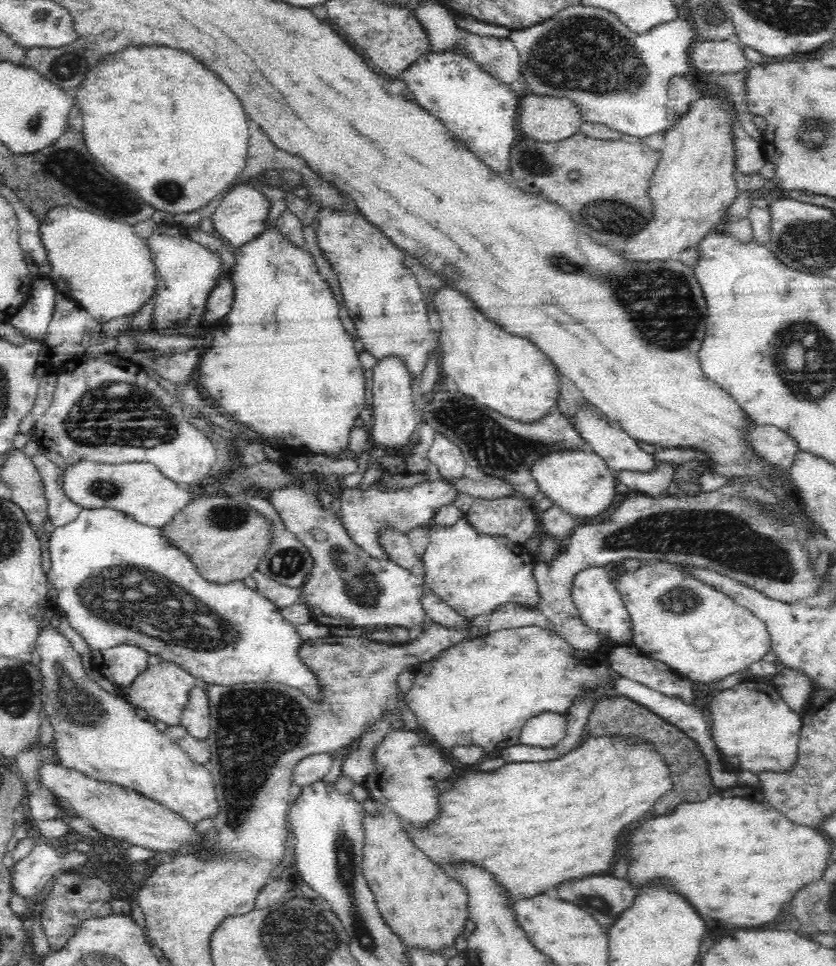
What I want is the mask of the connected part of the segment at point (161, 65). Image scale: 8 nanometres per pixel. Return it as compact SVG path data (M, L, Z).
M126 46L114 54L106 54L100 58L96 66L90 66L82 78L82 84L76 92L76 104L80 106L80 118L82 118L82 138L86 150L104 164L104 168L120 178L124 184L128 184L144 202L148 202L152 208L168 212L168 214L182 214L197 211L207 204L218 194L224 194L231 187L229 182L244 168L248 142L248 120L246 114L238 102L238 98L228 90L228 86L210 70L206 70L196 58L182 50L174 50L168 46Z

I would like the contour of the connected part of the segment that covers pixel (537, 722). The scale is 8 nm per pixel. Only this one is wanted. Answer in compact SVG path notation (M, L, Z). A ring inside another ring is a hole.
M542 713L529 718L523 725L519 739L523 746L551 748L567 733L567 718L562 713Z

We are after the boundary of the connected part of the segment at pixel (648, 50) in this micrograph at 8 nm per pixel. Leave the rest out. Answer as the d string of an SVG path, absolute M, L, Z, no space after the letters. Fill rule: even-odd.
M570 6L570 8L562 10L562 14L556 14L554 18L546 20L544 24L511 31L509 38L518 51L521 78L525 81L525 87L529 89L530 94L538 95L539 97L567 98L570 102L573 102L573 105L581 114L582 123L600 123L612 129L615 135L630 134L630 136L639 137L664 133L670 127L670 116L668 116L667 112L669 84L676 77L686 77L692 70L690 49L693 48L694 42L698 39L696 31L692 29L692 23L684 15L680 15L678 18L668 22L661 22L648 30L646 34L634 34L626 25L619 21L615 14L598 8L586 8L586 6Z

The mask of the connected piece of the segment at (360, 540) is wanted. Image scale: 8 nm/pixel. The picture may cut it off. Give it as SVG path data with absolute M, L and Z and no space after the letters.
M424 482L406 490L381 490L375 483L366 490L359 486L342 488L339 516L346 534L360 551L377 559L388 559L377 541L377 528L380 523L386 522L406 534L413 528L430 526L436 511L441 506L454 502L457 494L456 488L446 482Z

